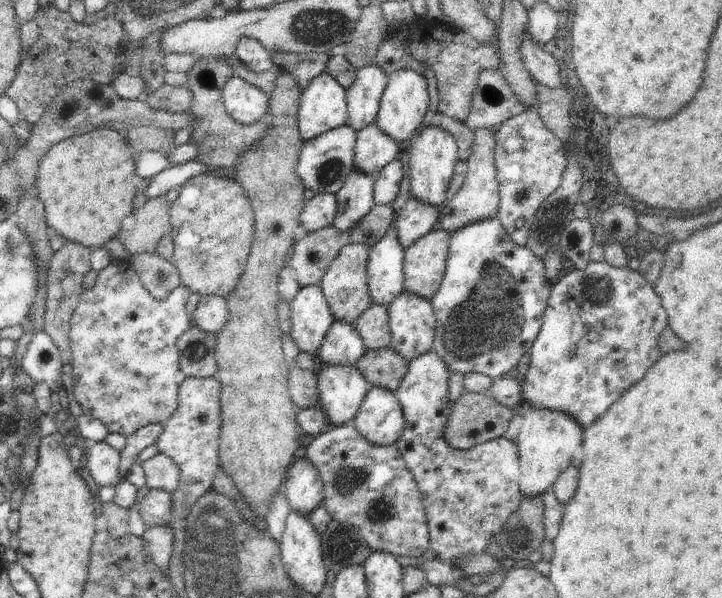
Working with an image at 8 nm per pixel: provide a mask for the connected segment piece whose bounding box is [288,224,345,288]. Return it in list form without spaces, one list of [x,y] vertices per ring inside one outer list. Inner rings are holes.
[[[332,224],[294,243],[288,261],[300,288],[322,282],[323,276],[343,247],[344,239]]]

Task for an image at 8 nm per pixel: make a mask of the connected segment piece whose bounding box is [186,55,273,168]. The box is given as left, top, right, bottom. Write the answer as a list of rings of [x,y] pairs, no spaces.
[[[210,55],[202,57],[192,65],[186,73],[188,77],[186,86],[192,91],[193,99],[190,112],[197,119],[190,141],[199,144],[199,155],[196,159],[209,165],[221,168],[234,168],[238,160],[246,156],[246,152],[252,148],[261,138],[267,136],[273,127],[268,119],[263,119],[251,125],[243,125],[236,122],[226,111],[222,98],[222,89],[225,82],[233,76],[232,67],[224,57]]]

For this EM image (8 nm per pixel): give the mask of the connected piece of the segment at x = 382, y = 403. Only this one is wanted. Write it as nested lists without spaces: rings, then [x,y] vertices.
[[[372,387],[353,418],[356,430],[379,447],[395,445],[402,436],[405,420],[394,392]]]

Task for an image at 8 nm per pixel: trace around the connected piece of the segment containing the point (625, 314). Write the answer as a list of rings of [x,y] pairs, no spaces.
[[[590,261],[584,270],[570,268],[566,273],[562,274],[560,280],[552,285],[550,296],[542,317],[542,324],[530,347],[530,362],[526,371],[524,382],[522,384],[522,402],[523,408],[550,409],[551,411],[562,411],[570,415],[582,430],[592,426],[597,418],[600,418],[629,388],[632,388],[645,374],[656,364],[657,360],[663,355],[659,349],[659,336],[667,327],[667,312],[662,306],[661,298],[655,292],[653,287],[639,271],[633,271],[630,267],[613,267],[606,261],[595,263]]]

